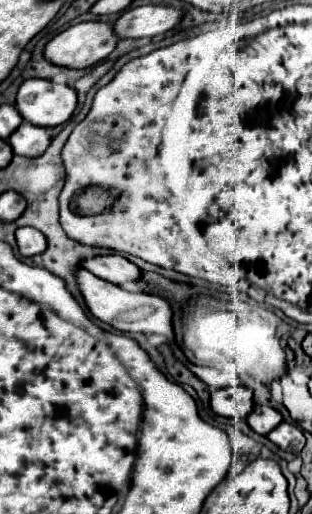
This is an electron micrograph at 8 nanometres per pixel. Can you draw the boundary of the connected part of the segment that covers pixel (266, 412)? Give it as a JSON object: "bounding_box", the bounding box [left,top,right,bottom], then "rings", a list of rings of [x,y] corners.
{"bounding_box":[247,406,281,436],"rings":[[[255,406],[253,412],[247,416],[247,424],[251,426],[251,430],[263,436],[269,434],[275,426],[279,426],[281,420],[281,414],[271,406]]]}

